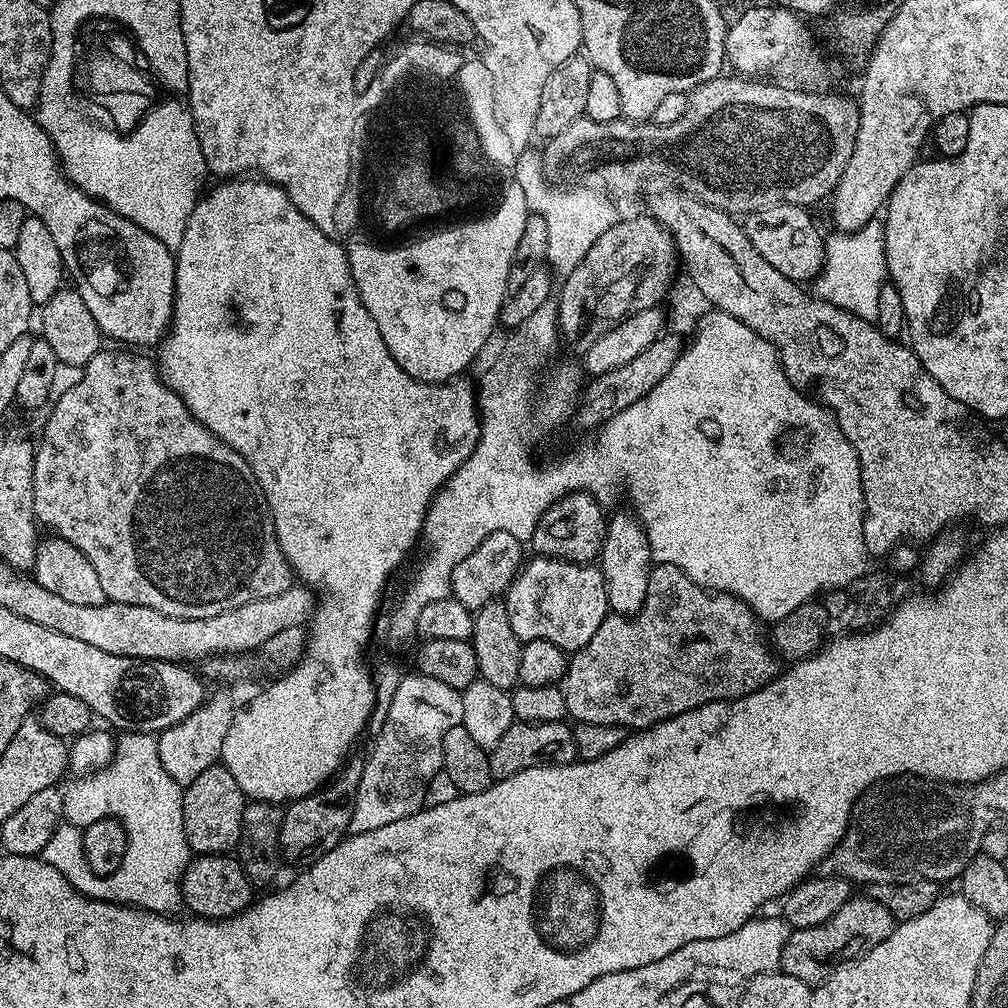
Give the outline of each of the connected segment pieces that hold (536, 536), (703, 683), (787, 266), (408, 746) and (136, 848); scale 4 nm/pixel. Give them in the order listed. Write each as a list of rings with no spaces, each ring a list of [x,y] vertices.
[[[569,492],[536,523],[530,548],[537,556],[556,556],[575,564],[590,564],[600,559],[605,527],[606,512],[599,500],[589,492]]]
[[[656,564],[650,574],[650,586],[646,590],[646,602],[640,607],[639,612],[631,614],[610,614],[598,626],[594,638],[586,642],[577,652],[571,653],[568,661],[568,672],[562,681],[564,697],[566,698],[566,710],[573,721],[585,724],[594,722],[602,726],[616,726],[625,730],[643,730],[653,728],[658,722],[674,718],[686,710],[694,710],[699,704],[709,704],[715,700],[737,700],[762,686],[769,684],[778,674],[778,657],[766,635],[766,628],[756,611],[744,600],[737,596],[731,596],[725,592],[714,592],[704,588],[698,582],[694,582],[678,566],[669,564]]]
[[[779,204],[750,212],[742,220],[744,233],[750,238],[754,250],[758,250],[774,270],[797,282],[815,281],[824,268],[825,237],[820,236],[819,230],[812,225],[810,213],[808,208],[799,208],[797,204]]]
[[[410,672],[401,677],[397,693],[390,702],[386,723],[382,726],[381,733],[374,738],[370,758],[365,759],[363,776],[356,788],[354,811],[350,818],[348,831],[351,835],[364,834],[369,831],[379,830],[383,826],[390,826],[401,818],[419,812],[427,801],[426,794],[430,782],[441,773],[444,765],[442,758],[442,739],[447,731],[461,724],[462,700],[459,689],[447,686],[432,675],[422,675]]]
[[[126,732],[123,733],[116,740],[116,752],[112,756],[112,760],[106,767],[101,768],[98,772],[91,772],[88,776],[82,776],[73,779],[73,784],[69,788],[63,789],[64,801],[62,802],[62,810],[64,811],[64,820],[67,823],[77,824],[83,826],[85,824],[93,824],[98,822],[104,816],[111,816],[113,820],[117,820],[119,824],[126,830],[126,858],[122,858],[122,866],[118,866],[118,870],[114,870],[114,874],[109,876],[96,876],[94,870],[90,870],[90,866],[86,862],[86,854],[84,847],[79,838],[73,840],[60,840],[61,838],[54,838],[50,842],[46,842],[46,846],[41,850],[39,857],[50,866],[54,866],[54,870],[58,870],[58,874],[62,874],[62,878],[66,878],[66,882],[70,882],[70,886],[74,886],[74,890],[78,890],[83,896],[89,896],[95,900],[109,900],[111,904],[122,904],[129,908],[144,908],[148,912],[158,912],[161,914],[176,914],[181,911],[182,897],[180,895],[180,880],[184,877],[184,872],[188,868],[188,861],[190,859],[190,849],[186,842],[186,830],[182,822],[182,798],[184,793],[182,786],[174,778],[170,778],[170,774],[166,774],[166,770],[162,766],[162,762],[158,758],[158,742],[156,736],[151,732]]]

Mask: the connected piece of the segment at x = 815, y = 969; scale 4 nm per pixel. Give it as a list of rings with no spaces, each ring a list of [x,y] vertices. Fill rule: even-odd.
[[[868,894],[853,895],[851,900],[844,903],[842,910],[838,910],[838,914],[826,918],[826,922],[822,922],[818,926],[789,931],[788,941],[782,950],[780,968],[786,974],[790,974],[810,986],[818,985],[838,965],[845,964],[848,960],[855,960],[863,952],[868,952],[874,946],[878,946],[878,942],[887,938],[897,923],[898,921],[890,914],[890,910],[886,910],[886,906],[882,906],[882,902],[873,900]]]

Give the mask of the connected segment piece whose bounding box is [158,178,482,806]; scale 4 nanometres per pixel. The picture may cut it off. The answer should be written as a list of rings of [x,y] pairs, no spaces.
[[[232,178],[227,182],[220,182],[212,193],[209,191],[197,204],[190,214],[190,218],[186,222],[186,234],[182,238],[182,246],[175,249],[176,257],[176,281],[174,282],[174,302],[172,303],[172,323],[169,324],[167,332],[164,333],[163,340],[158,345],[160,351],[160,360],[158,359],[158,371],[165,384],[169,388],[173,388],[182,398],[182,402],[186,402],[186,406],[190,410],[190,414],[198,422],[202,422],[206,426],[206,430],[210,430],[222,442],[226,442],[226,446],[230,446],[238,454],[242,454],[242,458],[246,458],[246,462],[250,466],[250,470],[256,479],[256,486],[259,495],[266,498],[268,510],[272,517],[272,525],[276,531],[276,537],[280,543],[282,554],[287,558],[289,566],[291,566],[295,579],[301,585],[307,586],[313,590],[324,588],[324,600],[317,603],[311,617],[310,623],[307,625],[308,644],[304,648],[304,657],[296,663],[293,668],[287,669],[283,673],[281,680],[273,682],[269,688],[264,688],[248,705],[245,706],[244,712],[237,711],[230,722],[230,730],[226,730],[226,742],[222,742],[222,754],[220,760],[225,768],[230,770],[230,774],[234,774],[234,782],[238,782],[238,786],[244,791],[245,797],[252,800],[265,800],[271,804],[287,805],[293,800],[301,800],[303,796],[308,796],[311,792],[319,792],[325,784],[331,781],[332,777],[340,771],[342,765],[349,759],[352,747],[356,744],[356,739],[361,735],[365,735],[368,719],[372,713],[374,706],[374,676],[368,672],[368,664],[364,661],[364,647],[372,640],[372,627],[376,624],[376,611],[380,608],[380,599],[384,596],[384,587],[388,584],[388,579],[395,574],[400,568],[400,563],[408,556],[408,551],[415,546],[416,540],[421,539],[424,531],[424,519],[428,513],[428,507],[432,505],[432,500],[436,497],[436,493],[441,491],[447,485],[448,480],[462,466],[462,462],[466,462],[470,458],[470,454],[476,449],[476,441],[480,435],[482,427],[482,416],[478,411],[478,392],[472,389],[472,384],[468,378],[457,378],[442,384],[424,384],[421,380],[412,380],[410,374],[406,374],[406,370],[402,370],[398,366],[398,362],[394,362],[394,358],[390,354],[390,350],[386,350],[386,342],[382,342],[382,334],[378,334],[378,322],[374,322],[374,318],[370,318],[370,310],[366,310],[366,306],[362,306],[362,298],[358,294],[358,286],[354,282],[354,274],[350,274],[350,262],[348,261],[348,253],[345,245],[339,239],[322,234],[322,230],[318,230],[318,226],[314,226],[314,222],[310,222],[310,218],[306,218],[306,214],[302,214],[302,210],[298,210],[298,206],[294,206],[294,202],[290,202],[290,198],[284,193],[283,188],[279,188],[276,184],[263,178]]]

